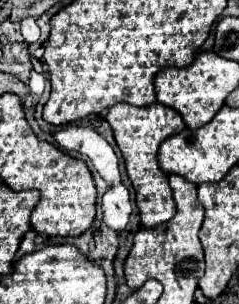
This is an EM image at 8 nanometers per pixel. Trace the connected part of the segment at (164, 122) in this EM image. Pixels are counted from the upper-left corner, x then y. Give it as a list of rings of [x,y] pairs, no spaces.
[[[117,103],[109,109],[105,119],[113,129],[113,137],[117,141],[117,147],[121,149],[129,179],[135,187],[135,197],[143,227],[157,227],[161,223],[167,223],[175,215],[175,201],[169,187],[169,179],[159,169],[157,151],[167,137],[173,137],[185,129],[185,121],[181,119],[179,113],[175,113],[171,107],[163,107],[161,103],[153,103],[149,107]]]

